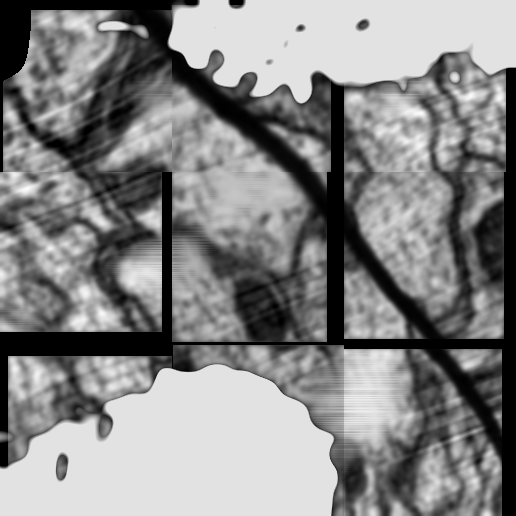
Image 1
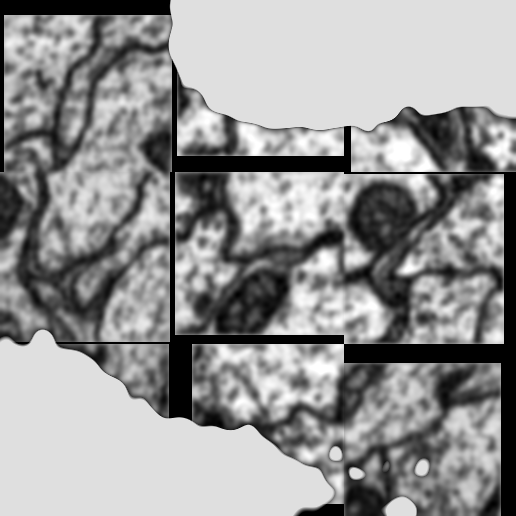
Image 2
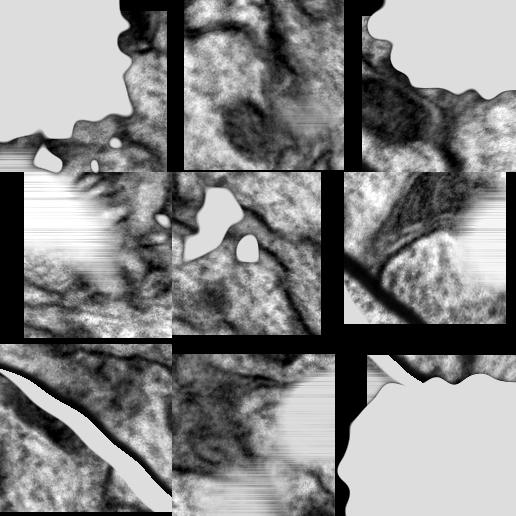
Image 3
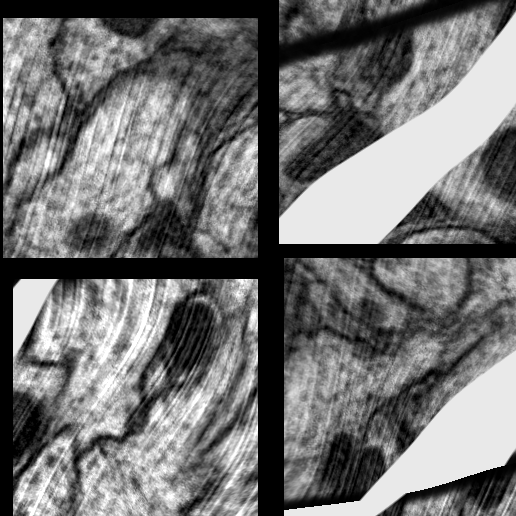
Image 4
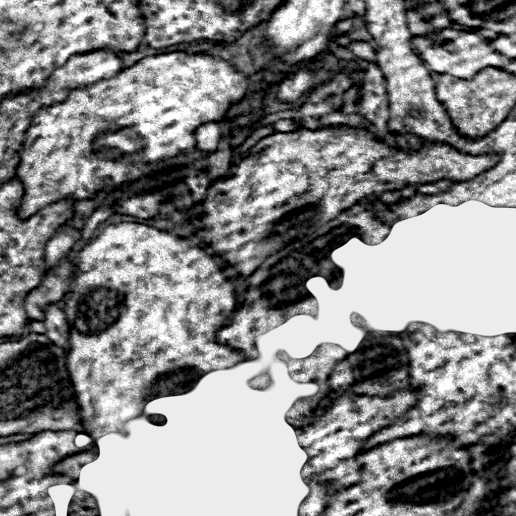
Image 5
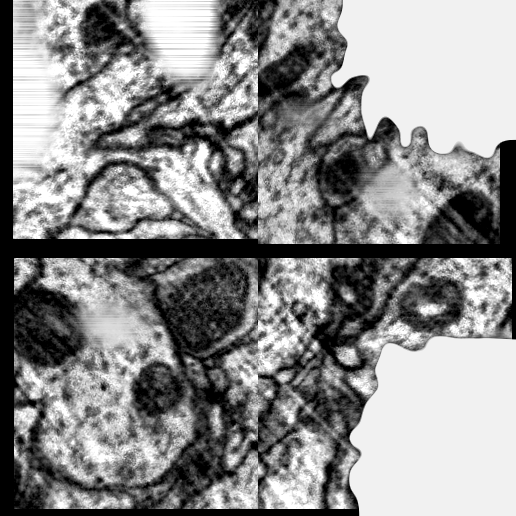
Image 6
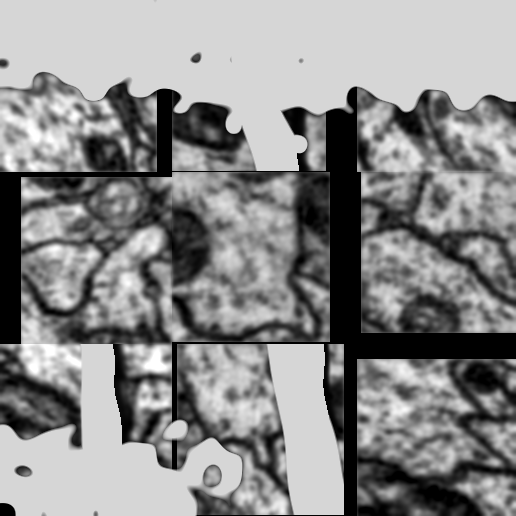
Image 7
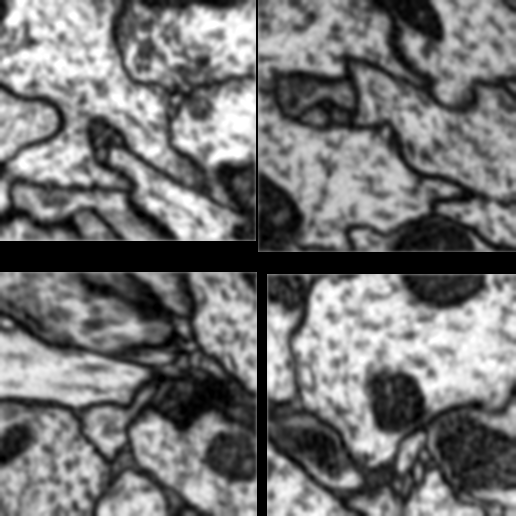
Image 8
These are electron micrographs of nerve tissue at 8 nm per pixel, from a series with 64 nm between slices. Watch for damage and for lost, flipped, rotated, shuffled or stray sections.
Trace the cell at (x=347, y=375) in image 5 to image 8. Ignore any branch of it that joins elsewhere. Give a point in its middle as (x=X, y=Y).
(x=315, y=115)

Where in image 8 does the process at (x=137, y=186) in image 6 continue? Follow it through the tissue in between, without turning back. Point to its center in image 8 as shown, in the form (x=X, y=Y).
(x=11, y=124)

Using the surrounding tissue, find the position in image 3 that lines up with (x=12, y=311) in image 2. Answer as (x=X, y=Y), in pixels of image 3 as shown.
(x=176, y=373)

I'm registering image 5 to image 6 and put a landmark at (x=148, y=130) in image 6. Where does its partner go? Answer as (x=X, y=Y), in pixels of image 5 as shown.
(x=435, y=164)

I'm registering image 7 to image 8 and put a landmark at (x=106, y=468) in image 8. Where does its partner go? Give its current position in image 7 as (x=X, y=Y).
(x=402, y=201)

